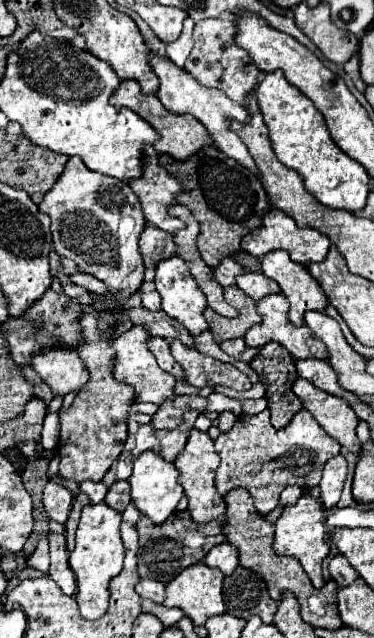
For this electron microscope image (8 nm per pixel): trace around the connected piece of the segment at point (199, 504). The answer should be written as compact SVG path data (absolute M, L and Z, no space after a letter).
M193 429L189 439L187 439L187 445L183 447L183 451L179 453L179 457L175 459L175 467L179 469L179 481L185 489L185 497L189 499L189 513L193 517L193 521L211 521L211 519L219 519L225 515L225 503L223 503L223 497L217 493L215 489L215 469L219 467L219 455L215 453L213 449L213 441L207 433L199 431L199 429Z

